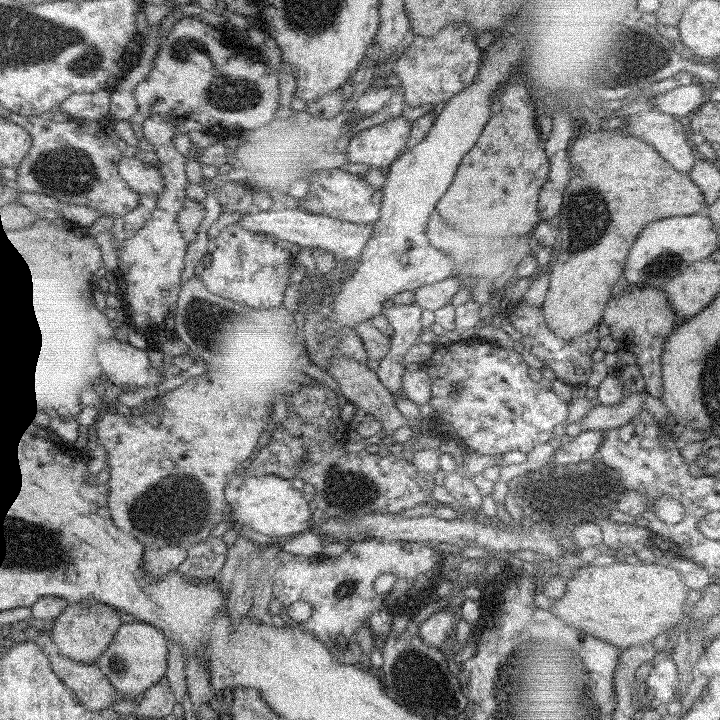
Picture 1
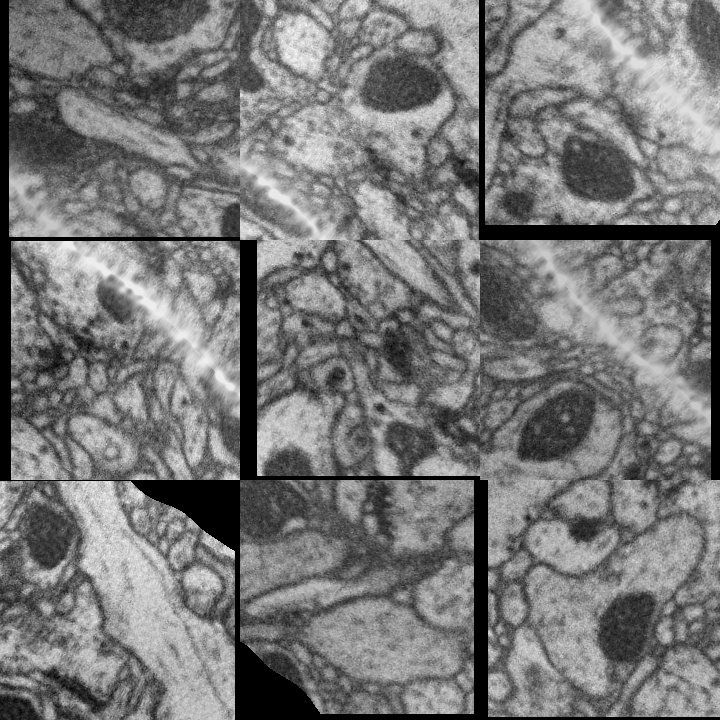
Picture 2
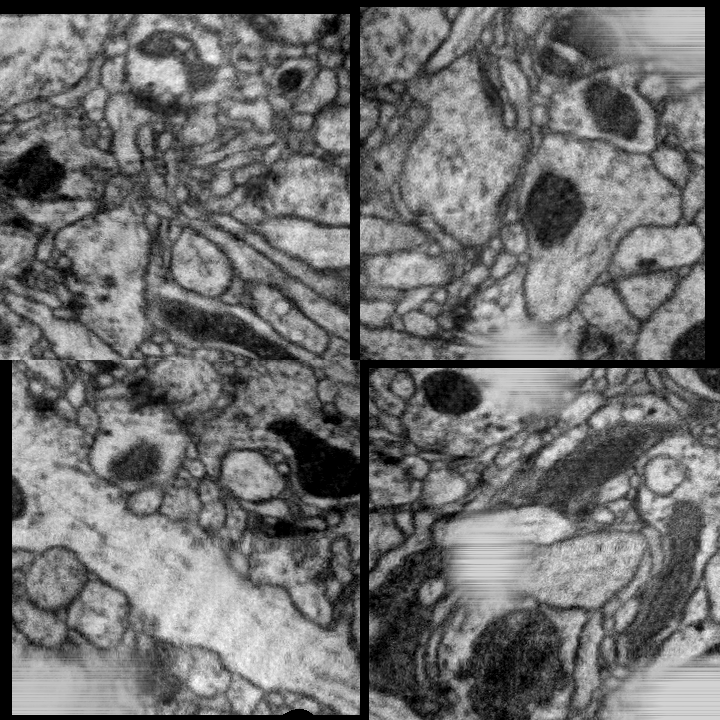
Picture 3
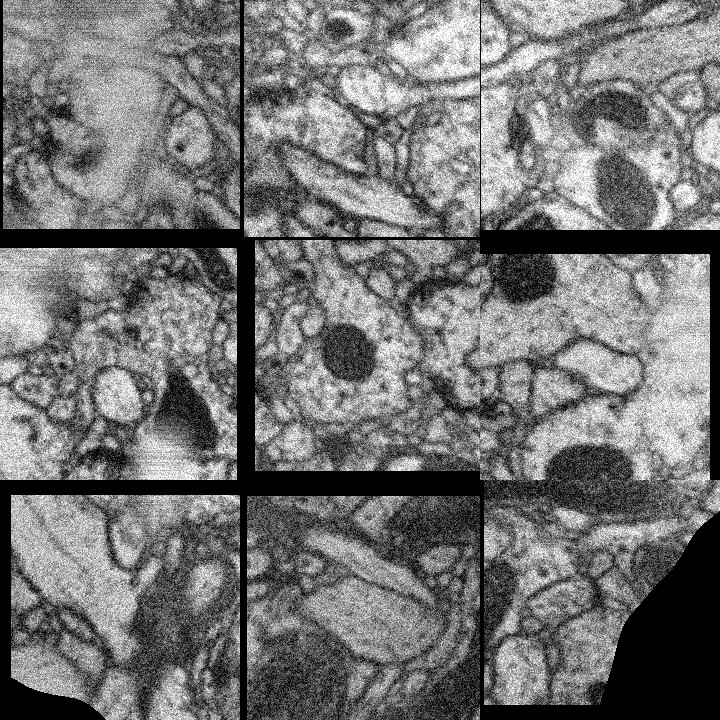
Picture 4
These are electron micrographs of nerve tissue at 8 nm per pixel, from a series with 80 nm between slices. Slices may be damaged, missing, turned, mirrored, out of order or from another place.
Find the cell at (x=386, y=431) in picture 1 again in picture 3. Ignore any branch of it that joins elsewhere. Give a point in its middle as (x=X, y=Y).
(x=188, y=319)

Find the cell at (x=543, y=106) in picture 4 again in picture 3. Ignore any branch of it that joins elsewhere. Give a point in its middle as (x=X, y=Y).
(x=519, y=91)

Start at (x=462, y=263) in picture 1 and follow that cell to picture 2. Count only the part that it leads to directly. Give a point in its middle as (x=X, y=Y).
(x=82, y=471)

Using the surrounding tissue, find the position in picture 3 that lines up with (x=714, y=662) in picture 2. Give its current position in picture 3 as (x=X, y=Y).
(x=453, y=243)

